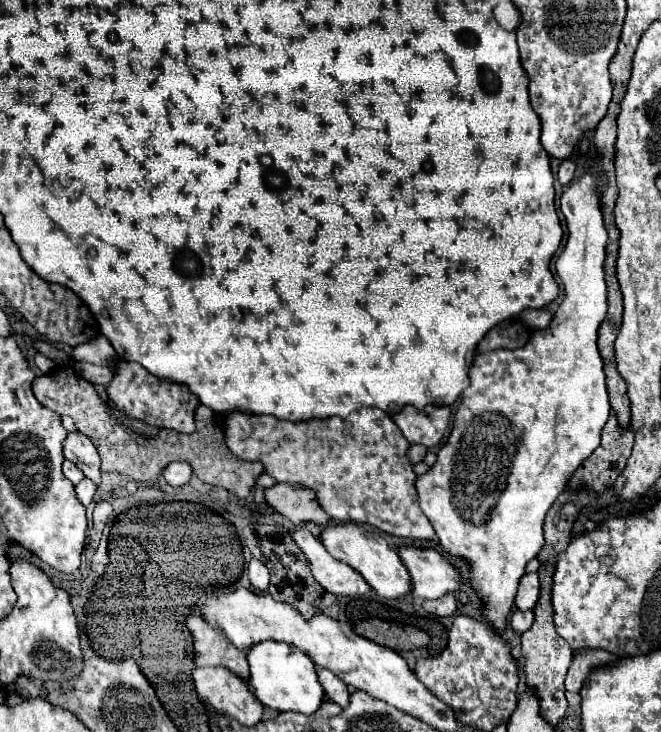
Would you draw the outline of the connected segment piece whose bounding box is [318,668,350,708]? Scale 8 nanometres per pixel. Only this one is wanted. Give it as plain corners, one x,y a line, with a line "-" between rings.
320,668
320,670
318,670
318,680
320,680
326,696
328,696
332,702
336,702
336,704
342,706
342,708
348,706
348,696
350,696
350,692
348,692
348,686
346,686
338,676
334,676
330,670
322,670
322,668

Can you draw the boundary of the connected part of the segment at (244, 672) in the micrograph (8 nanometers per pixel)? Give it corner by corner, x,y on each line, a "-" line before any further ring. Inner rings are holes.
200,616
186,618
186,628
194,638
194,664
196,666
224,666
242,680
248,680
248,662
244,650
232,646
222,634
212,630

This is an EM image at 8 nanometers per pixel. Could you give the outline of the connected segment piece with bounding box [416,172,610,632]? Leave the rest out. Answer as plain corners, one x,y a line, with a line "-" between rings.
584,172
580,178
574,178
572,182
568,182
562,190
562,198
560,198
560,210
566,218
566,228
568,228
568,242
566,248
562,250
560,258
556,260
556,272
564,284
564,300
560,304
560,308
556,310
556,314
552,316
552,322
546,330
536,330
530,340
516,350
492,350
492,352
484,352
478,354
474,358
474,364
470,366
470,386
468,390
464,390
462,394
462,404
458,406
458,412
454,416
454,428
452,434
448,438
448,442
440,448
438,452
438,460
436,464
430,468
430,472
418,476
416,488
418,488
418,498
420,498
420,508
424,510
424,514
428,516
428,520
432,522
436,536
442,544
442,548
446,552
450,552
452,556
464,558
470,562
472,566
472,586
476,588
478,596
484,602
484,614
486,620
492,624
492,628
496,632
502,632
502,628
508,624
508,612
514,604
514,596
520,584
520,578
526,574
526,564
538,556
540,548
544,546
544,536
542,536
542,526
544,526
544,518
548,514
548,510
552,508
552,504
556,502
556,498
562,494
562,490
566,488
568,480
572,478
572,474
576,472
576,468
600,446
600,432
610,416
608,412
608,394
606,394
606,382
604,382
604,372
602,372
602,358
598,354
596,348
596,338
598,338
598,328
602,324
602,320
606,318
606,280
604,280
604,258
606,258
606,228
604,228
604,218
602,218
602,200
600,200
600,182
594,174

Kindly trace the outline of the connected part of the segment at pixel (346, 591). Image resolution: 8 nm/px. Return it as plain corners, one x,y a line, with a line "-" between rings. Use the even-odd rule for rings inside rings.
308,528
290,530
294,542
308,560
308,566
318,580
318,584
336,596
364,596
370,592
368,582
356,574
348,564
332,558
324,548
322,540
314,536

